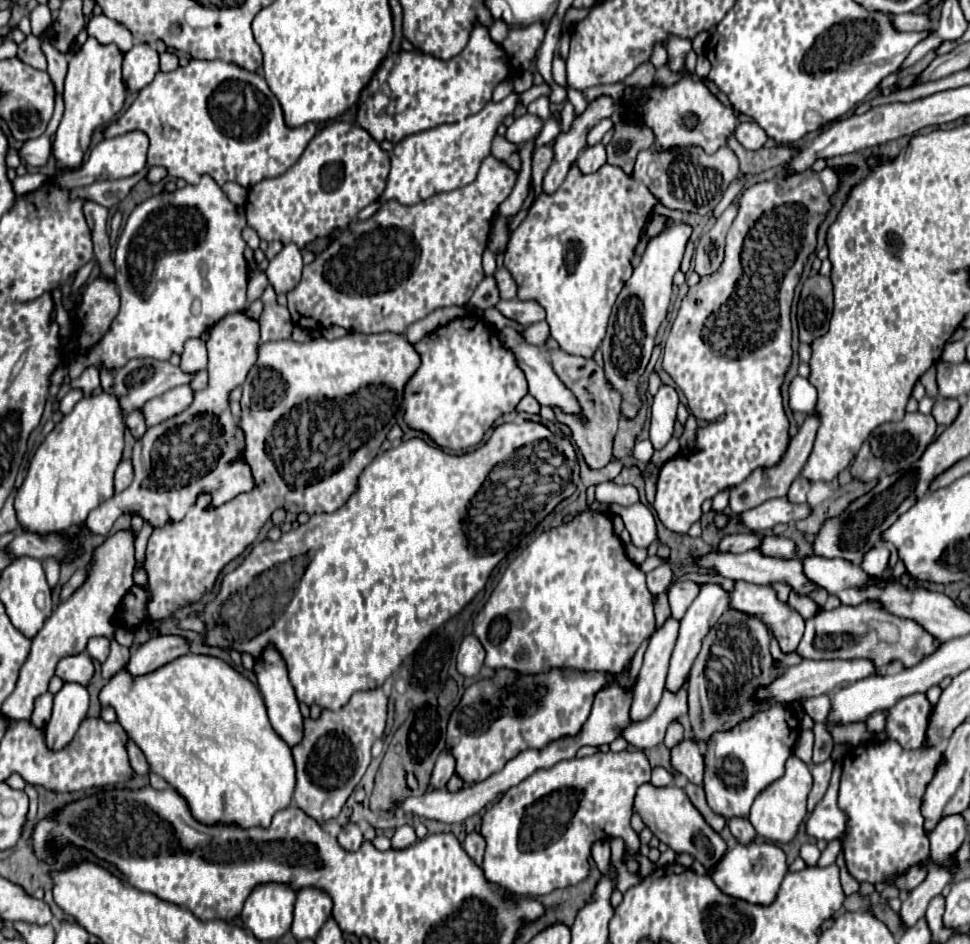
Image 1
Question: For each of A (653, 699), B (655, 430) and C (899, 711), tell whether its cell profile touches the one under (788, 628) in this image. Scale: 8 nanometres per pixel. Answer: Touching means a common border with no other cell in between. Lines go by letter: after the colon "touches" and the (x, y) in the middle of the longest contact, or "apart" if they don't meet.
A: apart
B: apart
C: apart

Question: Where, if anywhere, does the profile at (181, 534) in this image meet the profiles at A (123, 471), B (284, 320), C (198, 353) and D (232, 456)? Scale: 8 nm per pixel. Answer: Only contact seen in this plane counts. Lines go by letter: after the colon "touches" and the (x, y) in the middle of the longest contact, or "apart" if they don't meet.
A: apart
B: touches (276, 339)
C: apart
D: touches (208, 497)

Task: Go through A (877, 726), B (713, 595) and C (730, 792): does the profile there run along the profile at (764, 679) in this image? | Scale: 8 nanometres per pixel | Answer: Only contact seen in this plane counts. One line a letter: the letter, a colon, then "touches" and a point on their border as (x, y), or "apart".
A: apart
B: touches (700, 648)
C: touches (737, 724)

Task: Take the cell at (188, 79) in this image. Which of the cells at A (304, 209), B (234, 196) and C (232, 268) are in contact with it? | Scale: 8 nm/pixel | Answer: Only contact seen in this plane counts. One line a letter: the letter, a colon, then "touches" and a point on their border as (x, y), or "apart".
A: touches (291, 166)
B: touches (235, 182)
C: touches (201, 177)

